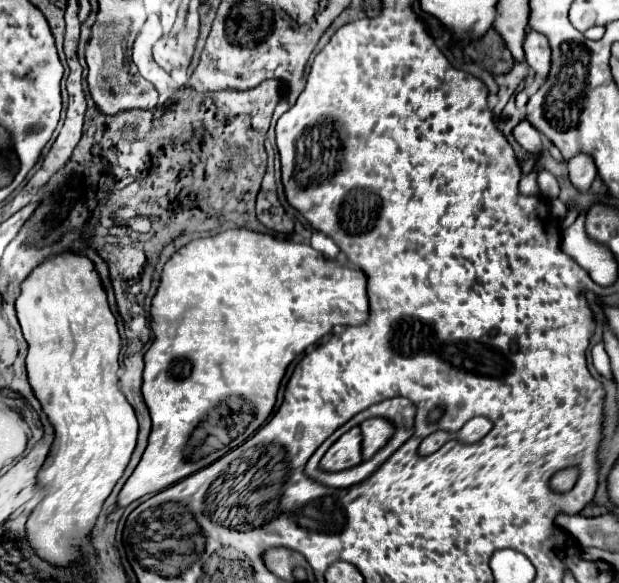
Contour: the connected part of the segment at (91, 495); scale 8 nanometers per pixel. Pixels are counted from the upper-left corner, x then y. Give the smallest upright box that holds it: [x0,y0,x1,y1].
[17,251,137,565]

